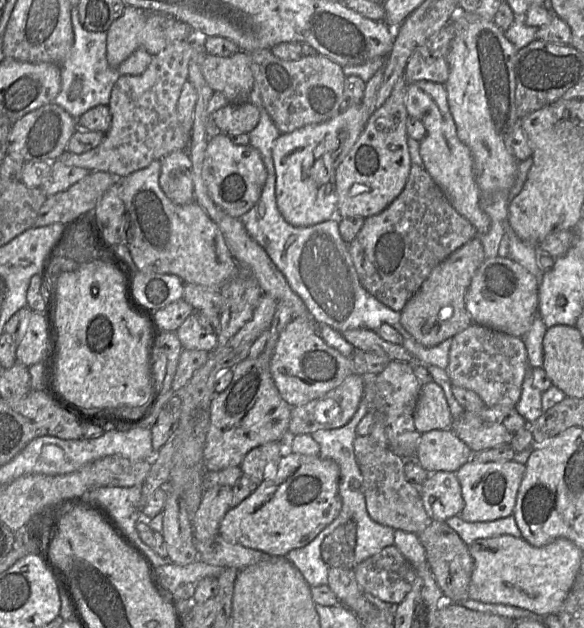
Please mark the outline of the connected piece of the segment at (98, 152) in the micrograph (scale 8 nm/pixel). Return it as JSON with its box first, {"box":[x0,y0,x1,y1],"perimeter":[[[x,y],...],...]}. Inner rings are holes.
{"box":[58,32,208,177],"perimeter":[[[193,32],[187,39],[168,44],[161,52],[152,57],[148,68],[140,75],[121,75],[114,84],[108,107],[112,121],[109,130],[101,144],[83,154],[74,154],[64,151],[58,158],[67,166],[81,167],[90,172],[109,172],[118,177],[127,177],[130,174],[146,168],[154,160],[161,160],[172,152],[187,151],[190,144],[190,136],[187,134],[178,120],[177,102],[186,81],[188,81],[188,66],[194,52],[195,40],[203,40],[208,36],[201,36]]]}

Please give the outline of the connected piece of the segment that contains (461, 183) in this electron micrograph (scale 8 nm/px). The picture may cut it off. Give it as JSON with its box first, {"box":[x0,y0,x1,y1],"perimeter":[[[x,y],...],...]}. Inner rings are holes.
{"box":[406,81,491,237],"perimeter":[[[431,81],[408,84],[406,109],[408,115],[420,120],[426,129],[426,135],[419,146],[424,169],[453,208],[474,226],[476,237],[486,234],[490,229],[491,220],[480,206],[480,190],[474,176],[473,157],[469,148],[458,137],[444,84]]]}

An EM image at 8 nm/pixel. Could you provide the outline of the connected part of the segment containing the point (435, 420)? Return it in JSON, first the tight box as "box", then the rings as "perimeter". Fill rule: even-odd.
{"box":[414,381,453,434],"perimeter":[[[431,381],[422,385],[414,411],[415,428],[424,434],[431,430],[444,430],[453,421],[441,386]]]}

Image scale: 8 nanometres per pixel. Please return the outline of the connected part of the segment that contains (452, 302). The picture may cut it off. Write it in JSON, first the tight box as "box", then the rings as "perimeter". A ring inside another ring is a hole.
{"box":[400,238,484,347],"perimeter":[[[473,238],[434,267],[400,312],[402,326],[417,343],[425,347],[436,346],[470,326],[472,319],[466,309],[465,295],[484,260],[479,238]]]}

